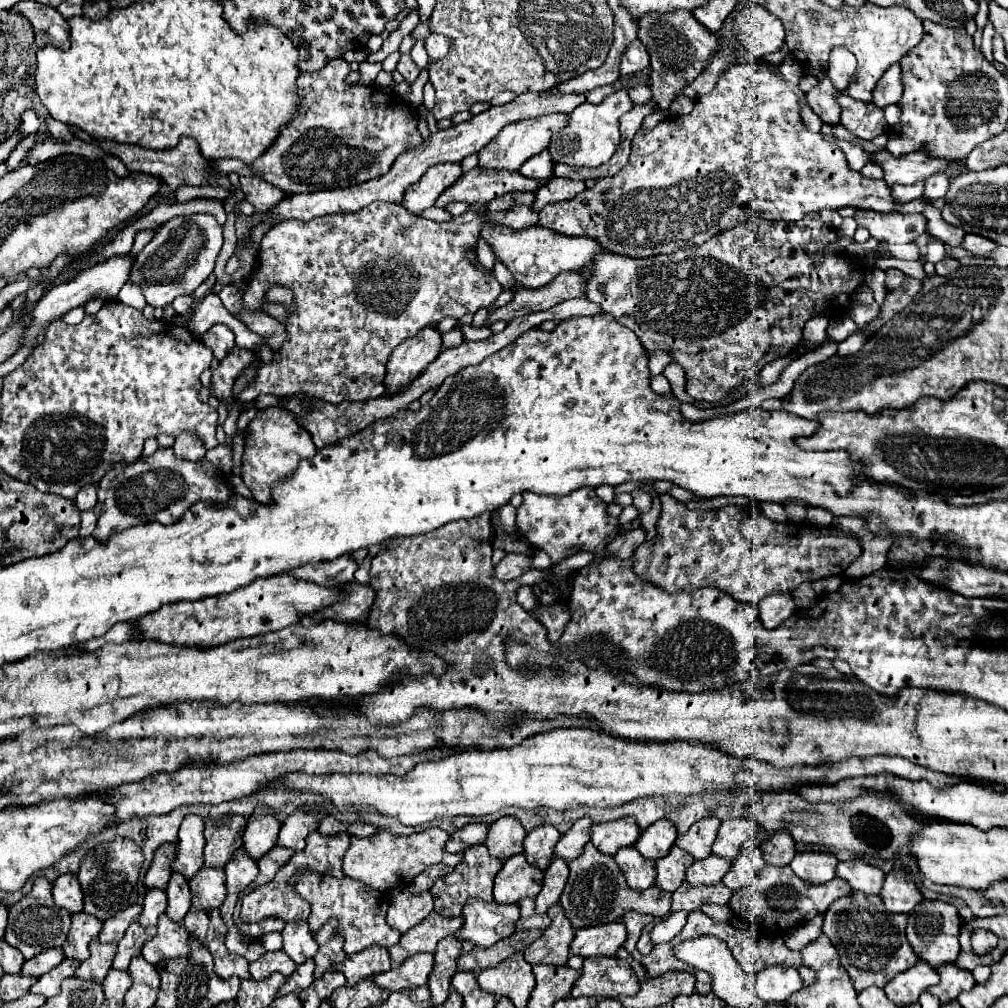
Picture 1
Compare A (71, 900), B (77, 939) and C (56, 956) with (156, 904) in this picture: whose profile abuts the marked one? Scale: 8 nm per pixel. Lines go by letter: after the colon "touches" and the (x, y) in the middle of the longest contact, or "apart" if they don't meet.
A: apart
B: apart
C: apart

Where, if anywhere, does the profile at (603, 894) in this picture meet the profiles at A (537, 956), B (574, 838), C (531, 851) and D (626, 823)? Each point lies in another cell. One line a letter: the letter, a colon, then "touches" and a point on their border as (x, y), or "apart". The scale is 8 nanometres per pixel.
A: touches (567, 916)
B: touches (581, 852)
C: apart
D: touches (600, 850)

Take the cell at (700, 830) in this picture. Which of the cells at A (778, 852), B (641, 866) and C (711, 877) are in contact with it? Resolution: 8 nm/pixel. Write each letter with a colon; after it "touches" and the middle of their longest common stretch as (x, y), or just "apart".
A: apart
B: apart
C: touches (703, 858)

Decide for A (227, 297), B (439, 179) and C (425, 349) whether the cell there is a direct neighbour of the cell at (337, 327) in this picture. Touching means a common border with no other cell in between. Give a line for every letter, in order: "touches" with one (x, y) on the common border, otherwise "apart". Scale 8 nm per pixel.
A: touches (240, 301)
B: touches (408, 210)
C: touches (396, 347)

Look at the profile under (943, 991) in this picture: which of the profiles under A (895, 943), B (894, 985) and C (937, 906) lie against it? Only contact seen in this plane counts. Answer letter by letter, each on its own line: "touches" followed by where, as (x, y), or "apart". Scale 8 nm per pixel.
A: apart
B: touches (937, 982)
C: touches (945, 963)

